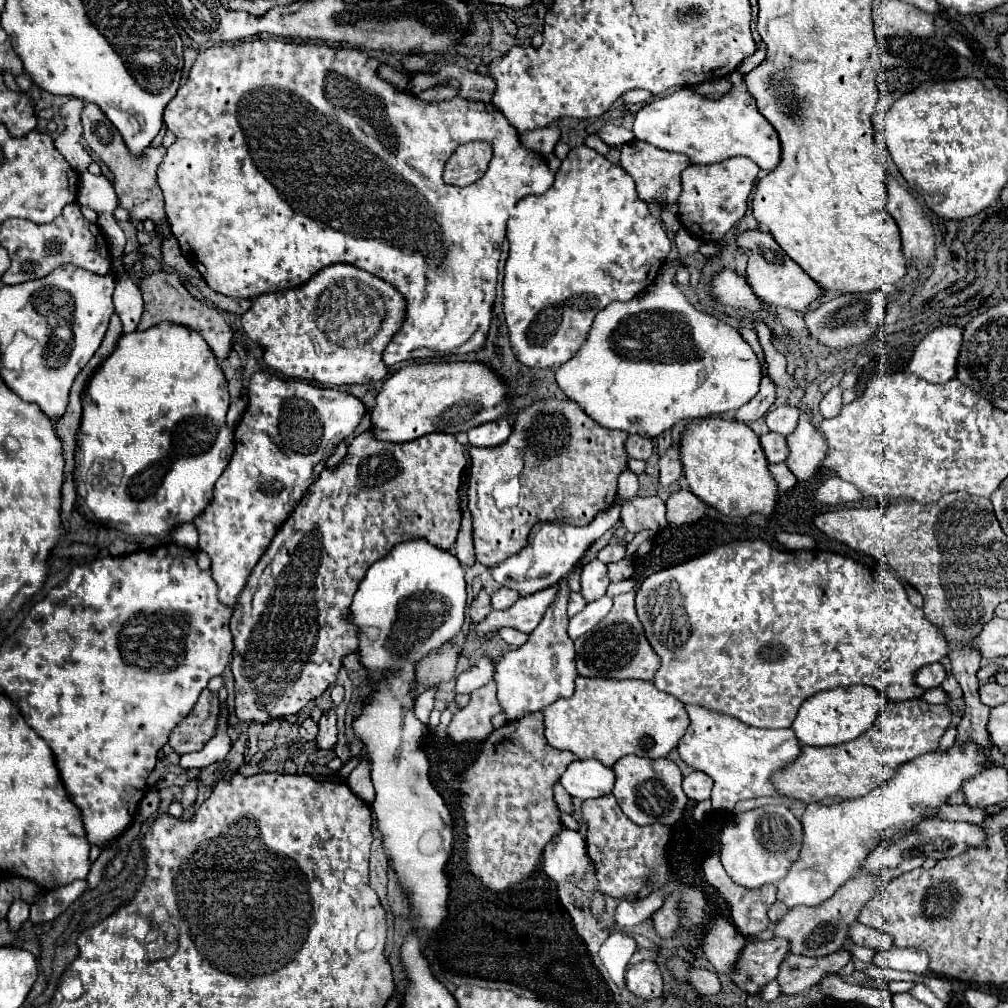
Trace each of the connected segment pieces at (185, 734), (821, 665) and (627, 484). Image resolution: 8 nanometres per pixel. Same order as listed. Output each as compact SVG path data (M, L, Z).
M208 688L200 694L194 710L172 730L168 744L178 752L198 752L214 736L218 720L218 694Z
M734 540L734 542L722 544L718 548L712 548L704 556L698 556L698 558L688 560L684 564L654 572L636 590L636 612L638 612L638 620L644 626L644 632L646 632L650 646L654 648L654 652L662 660L662 666L654 678L654 684L658 690L664 690L664 692L676 696L684 704L694 704L694 706L702 706L710 712L734 716L742 724L756 726L756 728L790 728L796 714L798 714L800 704L808 696L812 696L820 690L836 688L836 686L868 684L868 686L874 686L886 700L918 698L918 696L922 696L922 688L914 682L916 672L926 664L940 662L948 654L948 650L946 650L948 644L946 644L944 636L940 634L940 630L924 618L922 610L918 610L916 606L910 604L902 582L892 572L885 570L883 566L881 566L879 574L878 572L874 574L866 566L862 566L860 562L854 562L852 558L836 554L836 552L817 549L808 552L806 550L776 550L764 540Z
M624 470L618 478L618 496L616 496L616 504L622 506L624 502L630 502L638 496L638 490L640 490L640 482L638 482L638 476L630 470Z

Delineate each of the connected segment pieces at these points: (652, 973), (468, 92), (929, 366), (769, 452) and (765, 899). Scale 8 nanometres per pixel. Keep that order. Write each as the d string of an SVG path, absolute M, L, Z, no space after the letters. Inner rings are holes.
M638 962L626 972L626 988L642 1004L662 996L662 972L656 962Z
M446 64L440 70L441 83L446 79L456 78L460 82L460 90L458 96L466 98L466 100L478 100L478 102L490 102L492 94L494 94L494 82L478 72L454 66L454 64Z
M954 324L940 326L926 334L914 350L908 363L908 372L926 382L940 384L956 376L956 360L962 342L962 328Z
M768 432L768 434L762 434L760 436L760 446L766 454L766 460L770 464L776 464L776 462L784 462L786 456L788 456L788 448L786 448L786 440L784 436L780 434L774 434L774 432Z
M710 856L704 862L704 874L706 880L718 888L732 906L732 920L744 936L754 938L768 928L768 908L776 902L776 886L770 884L758 890L746 890L744 886L734 884L726 870L722 870L718 856Z

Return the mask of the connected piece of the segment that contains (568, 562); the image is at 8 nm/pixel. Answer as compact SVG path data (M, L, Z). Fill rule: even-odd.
M614 504L610 510L598 514L594 522L588 526L570 526L560 522L542 522L536 528L532 528L528 536L528 544L502 564L492 568L492 576L500 586L508 586L516 590L520 596L530 596L534 592L546 590L548 586L558 584L566 574L574 570L574 566L580 562L584 552L598 540L606 530L616 526L620 520L620 508Z

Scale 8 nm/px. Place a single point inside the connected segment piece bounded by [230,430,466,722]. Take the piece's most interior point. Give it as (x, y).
(289, 626)

